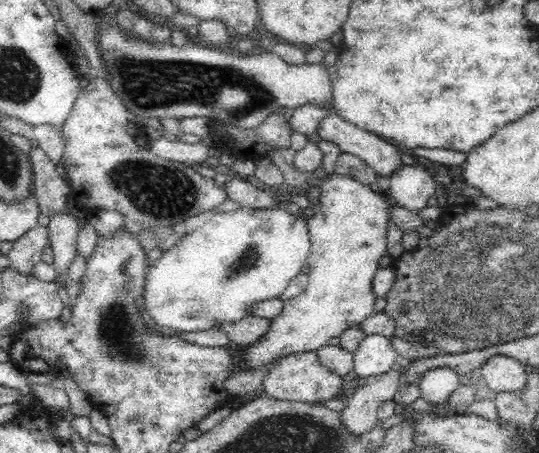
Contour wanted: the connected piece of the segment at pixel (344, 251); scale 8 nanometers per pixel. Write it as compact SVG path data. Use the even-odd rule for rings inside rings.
M333 173L327 176L321 186L320 202L316 216L307 222L311 240L311 252L305 267L307 287L302 294L284 301L282 312L270 320L268 334L259 341L247 345L242 354L244 365L241 369L256 370L272 360L298 353L318 350L328 340L339 337L345 330L362 323L374 313L376 296L372 293L371 281L378 268L378 260L387 254L387 228L391 214L386 210L386 200L382 193L374 193L371 188L348 176Z

